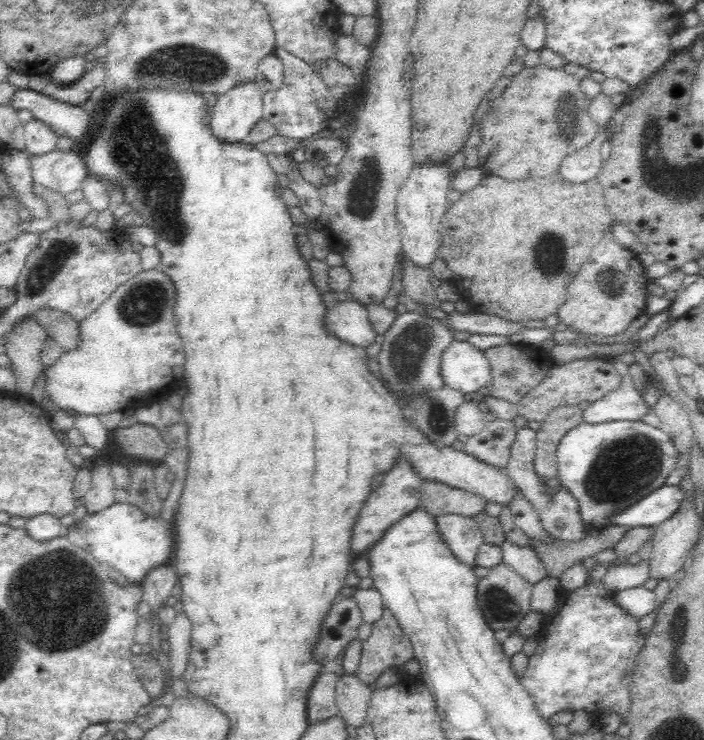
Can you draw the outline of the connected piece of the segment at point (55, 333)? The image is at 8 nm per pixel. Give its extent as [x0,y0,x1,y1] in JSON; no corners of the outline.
[34,310,80,351]

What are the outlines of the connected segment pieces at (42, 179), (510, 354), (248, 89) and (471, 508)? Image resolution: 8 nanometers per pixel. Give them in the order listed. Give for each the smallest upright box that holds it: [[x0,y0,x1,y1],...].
[[27,148,89,196],[483,343,554,405],[210,81,264,142],[419,479,489,518]]

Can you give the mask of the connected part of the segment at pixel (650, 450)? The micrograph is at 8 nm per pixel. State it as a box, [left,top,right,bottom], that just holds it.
[557,420,677,529]

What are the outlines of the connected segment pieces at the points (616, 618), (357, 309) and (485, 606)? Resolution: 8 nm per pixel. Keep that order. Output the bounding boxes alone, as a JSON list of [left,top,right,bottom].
[[521,573,646,724],[325,300,378,350],[477,563,533,630]]

